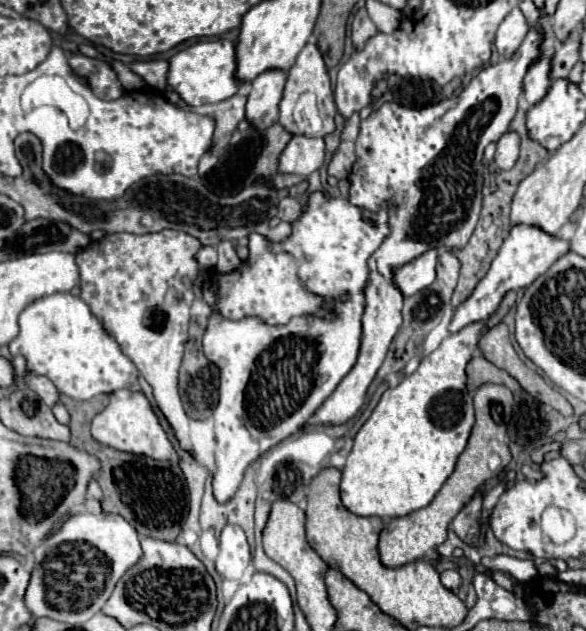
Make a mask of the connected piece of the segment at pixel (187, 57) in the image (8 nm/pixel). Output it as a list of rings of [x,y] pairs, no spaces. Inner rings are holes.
[[[216,38],[216,40],[204,40],[194,46],[188,46],[180,52],[176,52],[168,60],[168,74],[166,82],[168,86],[178,92],[178,96],[190,104],[190,106],[202,106],[202,104],[214,104],[230,98],[238,92],[240,84],[236,80],[236,56],[234,56],[234,42]]]

